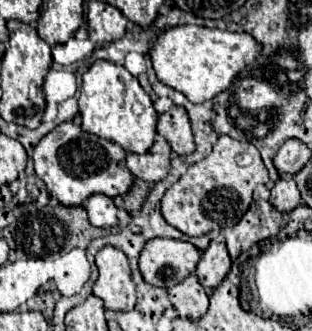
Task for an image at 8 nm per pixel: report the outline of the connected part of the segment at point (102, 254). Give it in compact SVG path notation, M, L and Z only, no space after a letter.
M104 246L96 256L96 266L98 266L100 276L94 282L94 296L102 298L108 310L132 310L136 304L136 286L132 282L126 254L114 246Z

